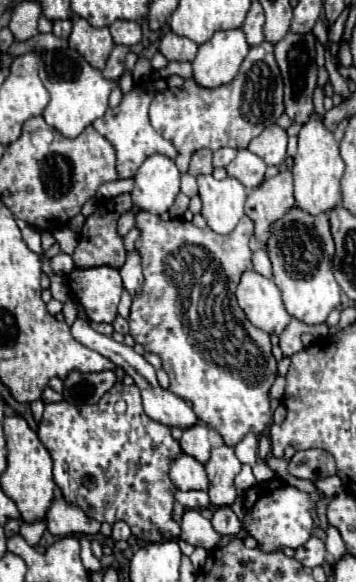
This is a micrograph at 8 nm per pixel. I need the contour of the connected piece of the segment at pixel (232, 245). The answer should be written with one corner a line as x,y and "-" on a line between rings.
137,209
135,227
141,231
135,249
141,253
145,283
141,295
135,297
131,305
129,333
145,351
161,357
163,369
171,379
169,391
185,399
199,421
215,429
225,445
235,447
247,433
261,435
273,419
269,389
277,377
277,361
271,355
269,335
247,321
235,299
241,273
253,269
249,251
253,221
243,217
229,235
217,235
211,229
197,229
185,219
163,221
157,215

